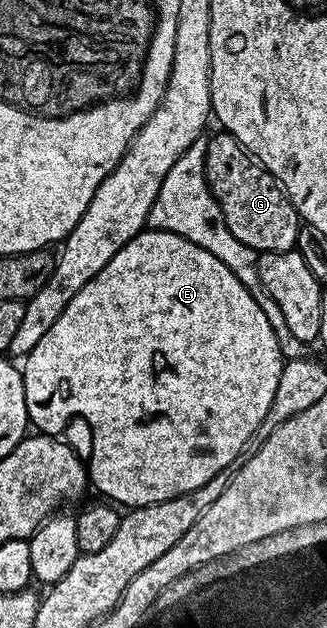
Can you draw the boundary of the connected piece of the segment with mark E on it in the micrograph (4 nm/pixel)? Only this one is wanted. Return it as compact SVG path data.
M145 228L141 230L138 236L131 238L125 246L117 249L116 255L110 260L110 264L106 264L106 268L102 268L102 272L98 272L98 276L90 279L78 292L78 296L74 296L74 300L70 300L70 304L66 304L62 316L58 316L58 320L54 320L50 332L46 332L46 336L42 336L42 340L38 340L38 344L34 344L32 351L23 359L22 373L24 375L24 391L26 392L26 412L29 423L33 427L37 426L40 429L37 431L44 436L63 435L62 432L67 428L68 421L71 418L80 417L92 429L92 455L86 458L86 469L91 485L93 487L96 485L96 490L100 496L124 508L153 506L171 498L180 498L183 494L192 494L196 489L207 484L208 481L214 480L219 473L227 470L234 458L244 450L244 445L256 436L256 430L262 424L262 420L266 420L266 412L270 412L270 404L274 404L274 391L278 388L278 376L282 376L285 361L284 353L278 348L278 340L274 340L274 328L270 328L270 320L266 320L266 315L263 314L262 308L258 308L254 296L250 296L250 292L246 292L242 280L238 280L238 276L234 276L234 272L230 272L230 268L226 268L226 264L222 264L222 260L218 260L218 256L210 256L210 252L206 252L206 248L198 248L198 244L190 244L190 240L186 240L174 232Z

